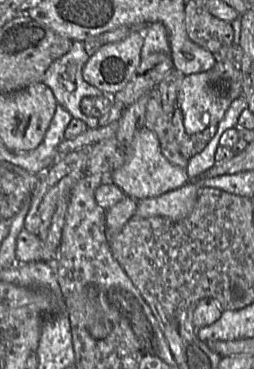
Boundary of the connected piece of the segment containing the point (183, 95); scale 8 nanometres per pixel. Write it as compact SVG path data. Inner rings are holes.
M208 71L185 76L178 92L177 107L183 114L186 133L195 134L210 125L217 125L223 119L231 102L232 100L226 94L211 83Z

